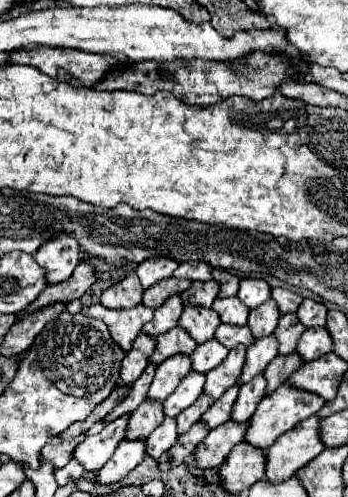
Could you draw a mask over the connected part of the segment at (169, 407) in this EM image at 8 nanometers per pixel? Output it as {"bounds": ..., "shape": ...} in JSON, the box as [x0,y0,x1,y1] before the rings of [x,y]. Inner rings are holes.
{"bounds":[164,371,206,417],"shape":[[[190,371],[186,375],[186,379],[182,377],[182,381],[174,389],[174,393],[170,393],[168,399],[164,401],[164,415],[176,417],[180,411],[190,407],[202,395],[204,381],[206,381],[206,375],[198,373],[198,371]]]}

